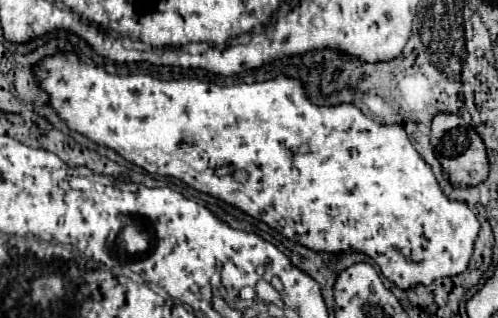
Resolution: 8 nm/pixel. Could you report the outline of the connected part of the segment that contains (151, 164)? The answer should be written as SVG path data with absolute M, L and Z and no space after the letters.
M57 51L55 55L39 59L33 65L33 75L37 77L39 89L45 91L49 97L47 105L53 107L53 111L67 123L71 131L85 135L97 145L105 145L117 151L123 159L127 159L129 163L135 163L137 167L143 167L151 175L169 175L169 177L181 179L189 187L237 207L243 213L251 215L253 219L267 223L271 229L277 229L289 241L295 241L311 251L327 251L333 255L353 253L353 251L363 253L371 257L381 267L381 273L399 289L411 289L415 285L431 285L435 279L461 275L469 265L469 259L473 255L473 243L479 235L481 223L477 221L475 213L469 209L465 201L451 201L443 193L443 189L439 187L431 171L431 165L417 153L405 129L397 123L383 125L363 115L361 109L355 107L353 103L341 103L341 105L329 105L329 107L315 105L309 101L307 87L299 79L285 79L285 75L279 75L271 81L253 83L253 85L231 85L231 87L219 87L215 83L203 83L197 79L159 81L149 75L111 75L101 67L83 63L73 51Z

